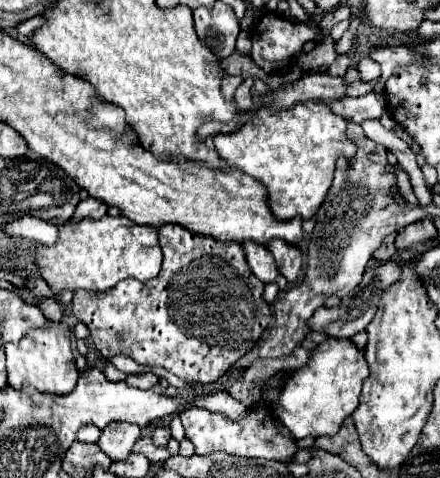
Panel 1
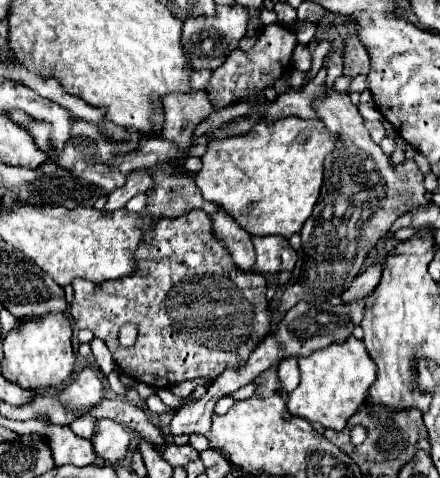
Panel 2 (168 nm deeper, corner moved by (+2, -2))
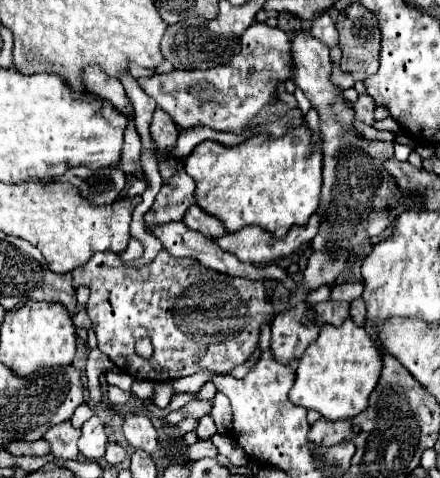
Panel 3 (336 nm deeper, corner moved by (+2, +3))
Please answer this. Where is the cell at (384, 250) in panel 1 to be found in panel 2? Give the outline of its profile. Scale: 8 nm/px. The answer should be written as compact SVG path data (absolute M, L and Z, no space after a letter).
M375 264L371 268L367 268L363 274L357 276L357 280L353 280L353 284L341 294L343 302L353 302L353 300L363 300L365 296L369 296L373 292L373 288L379 284L381 278L381 264Z

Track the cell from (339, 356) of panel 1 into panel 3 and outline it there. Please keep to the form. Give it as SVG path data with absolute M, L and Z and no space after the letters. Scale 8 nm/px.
M347 319L341 329L325 327L321 335L307 347L305 355L299 359L295 383L289 391L289 401L305 409L319 411L329 421L351 419L365 411L371 391L377 385L381 373L381 355L373 341L363 331Z

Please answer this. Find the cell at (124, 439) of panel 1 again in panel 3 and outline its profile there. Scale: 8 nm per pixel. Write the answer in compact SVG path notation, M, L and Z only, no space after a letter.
M93 415L83 427L81 427L83 435L79 437L79 451L85 455L85 459L89 461L99 461L105 455L105 447L107 447L107 433L105 433L105 425L101 421L101 417Z

